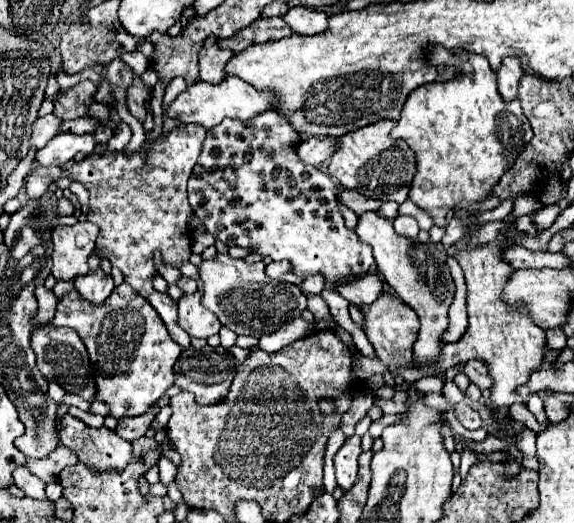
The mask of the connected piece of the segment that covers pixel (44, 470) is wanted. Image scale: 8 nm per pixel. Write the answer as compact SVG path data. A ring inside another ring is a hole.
M58 443L58 447L56 447L48 457L44 457L44 459L28 459L26 467L28 467L34 475L38 475L42 481L50 483L50 481L54 481L54 479L58 477L58 473L60 473L66 465L74 465L76 461L78 461L76 455L74 455L68 447L64 447L62 443Z

